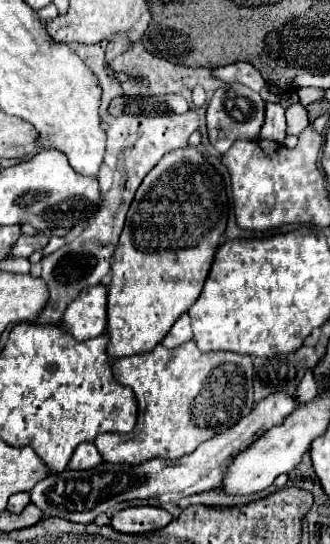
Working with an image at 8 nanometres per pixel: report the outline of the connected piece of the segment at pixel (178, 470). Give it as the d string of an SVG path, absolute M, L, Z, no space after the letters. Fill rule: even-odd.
M277 393L261 399L249 415L245 415L237 425L213 439L201 443L193 455L185 455L181 459L151 459L141 465L111 465L101 463L99 467L87 471L71 471L65 469L61 473L53 473L47 479L41 479L31 489L31 503L41 509L45 517L61 517L73 523L93 523L99 513L105 513L109 507L115 507L123 501L147 499L157 503L177 501L189 495L197 495L209 489L219 487L225 469L231 465L233 457L247 449L249 443L259 439L269 427L281 425L295 409L297 399L293 393Z

